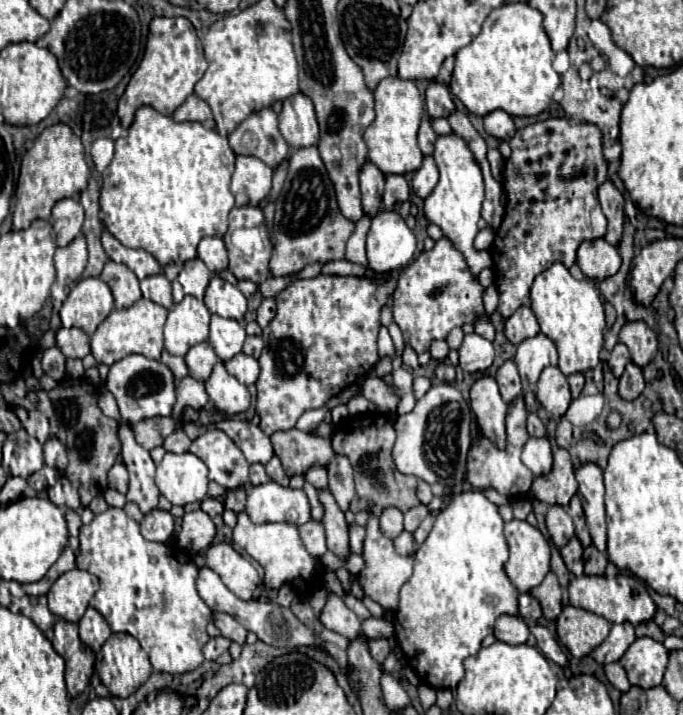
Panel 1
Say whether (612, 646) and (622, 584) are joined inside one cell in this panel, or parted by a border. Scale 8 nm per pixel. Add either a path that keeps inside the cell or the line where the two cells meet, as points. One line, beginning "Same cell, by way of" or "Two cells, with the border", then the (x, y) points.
Two cells, with the border (612, 624), (620, 624), (620, 622), (624, 621), (631, 622), (634, 626)

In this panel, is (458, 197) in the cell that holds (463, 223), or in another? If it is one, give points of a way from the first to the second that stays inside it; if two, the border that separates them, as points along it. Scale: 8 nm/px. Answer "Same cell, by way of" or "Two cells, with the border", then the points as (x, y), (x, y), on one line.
Same cell, by way of (457, 208)

